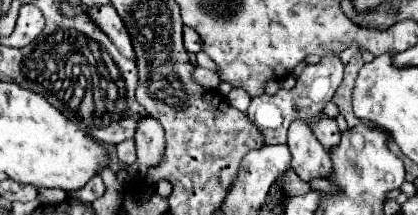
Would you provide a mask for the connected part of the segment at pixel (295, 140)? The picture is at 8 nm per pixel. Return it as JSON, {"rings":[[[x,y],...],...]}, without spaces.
{"rings":[[[293,121],[287,133],[287,145],[291,149],[291,169],[303,181],[331,173],[331,159],[327,149],[303,121]]]}

